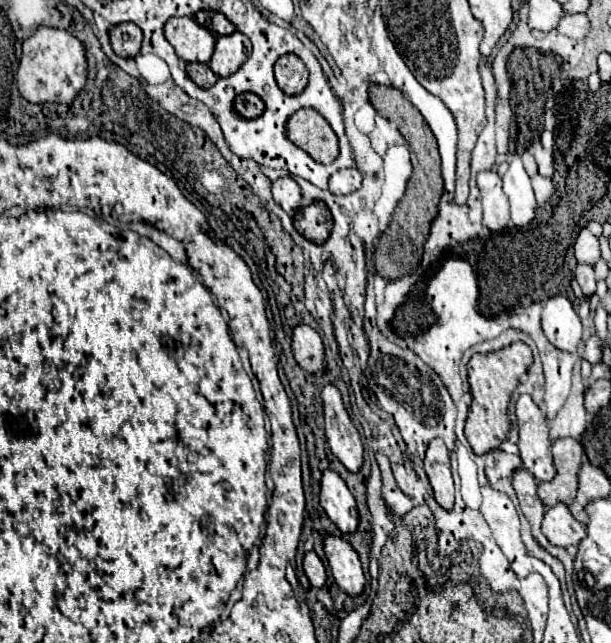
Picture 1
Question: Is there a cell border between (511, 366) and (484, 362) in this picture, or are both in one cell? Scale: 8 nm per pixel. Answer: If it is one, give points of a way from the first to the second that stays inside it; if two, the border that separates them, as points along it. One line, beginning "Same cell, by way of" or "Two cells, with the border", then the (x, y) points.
Same cell, by way of (498, 367)

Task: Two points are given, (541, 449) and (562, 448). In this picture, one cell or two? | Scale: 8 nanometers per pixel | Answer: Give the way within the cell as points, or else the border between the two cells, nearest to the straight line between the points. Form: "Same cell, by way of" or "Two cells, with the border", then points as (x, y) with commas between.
Two cells, with the border (539, 482), (551, 481), (551, 479), (554, 479), (555, 475), (557, 474), (554, 459), (551, 453), (553, 441)

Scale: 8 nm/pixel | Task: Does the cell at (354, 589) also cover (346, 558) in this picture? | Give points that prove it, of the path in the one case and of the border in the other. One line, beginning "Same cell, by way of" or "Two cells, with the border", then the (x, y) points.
Same cell, by way of (353, 572)

